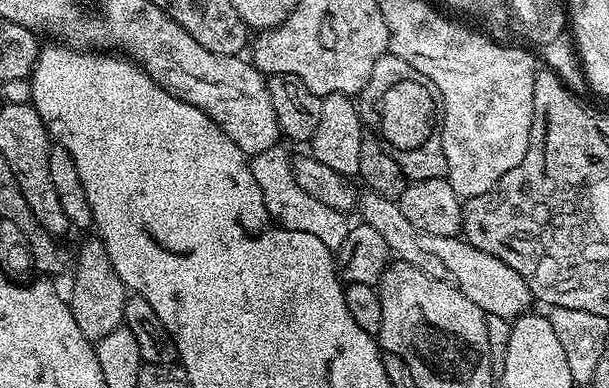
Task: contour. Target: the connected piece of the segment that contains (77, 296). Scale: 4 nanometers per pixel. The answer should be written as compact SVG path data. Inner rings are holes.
M98 236L91 238L79 249L79 254L74 254L73 269L75 265L75 278L71 281L71 297L69 304L73 319L77 319L77 327L81 327L81 335L85 335L97 343L109 335L109 331L123 325L123 312L129 291L121 283L117 271L113 271L113 263L105 251L105 243Z

